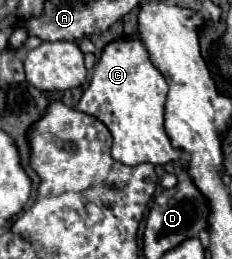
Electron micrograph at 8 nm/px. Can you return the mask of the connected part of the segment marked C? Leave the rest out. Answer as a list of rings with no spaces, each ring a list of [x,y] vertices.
[[[124,36],[124,38],[118,38],[118,40],[104,46],[104,50],[102,50],[102,54],[94,66],[88,88],[84,90],[80,98],[78,110],[94,116],[106,124],[106,128],[110,130],[110,134],[114,138],[114,144],[112,144],[112,158],[114,160],[118,160],[126,166],[136,166],[142,162],[166,164],[166,162],[176,160],[180,156],[180,152],[170,146],[170,140],[164,132],[166,96],[168,96],[168,84],[166,84],[164,76],[160,74],[160,70],[152,64],[146,46],[136,38]]]

